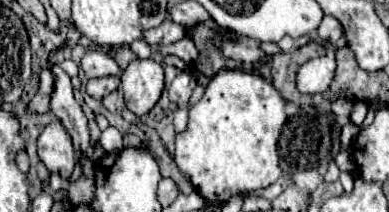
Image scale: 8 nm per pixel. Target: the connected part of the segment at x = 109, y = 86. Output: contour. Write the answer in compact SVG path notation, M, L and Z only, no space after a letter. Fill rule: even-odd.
M103 76L103 78L95 78L87 82L87 92L93 98L103 98L107 94L111 94L113 90L117 90L121 84L119 76Z

